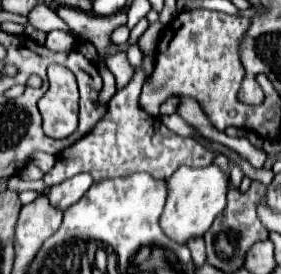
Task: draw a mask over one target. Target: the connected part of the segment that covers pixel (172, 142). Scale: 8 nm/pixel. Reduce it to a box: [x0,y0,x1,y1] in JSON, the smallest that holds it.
[43,74,213,188]

